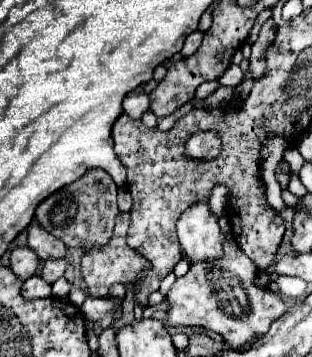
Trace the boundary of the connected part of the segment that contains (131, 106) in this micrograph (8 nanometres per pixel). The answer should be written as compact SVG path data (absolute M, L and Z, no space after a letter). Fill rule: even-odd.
M140 91L140 93L130 93L130 95L126 95L122 107L124 107L124 113L126 113L128 117L140 119L142 113L148 111L148 95L142 93L142 91Z

